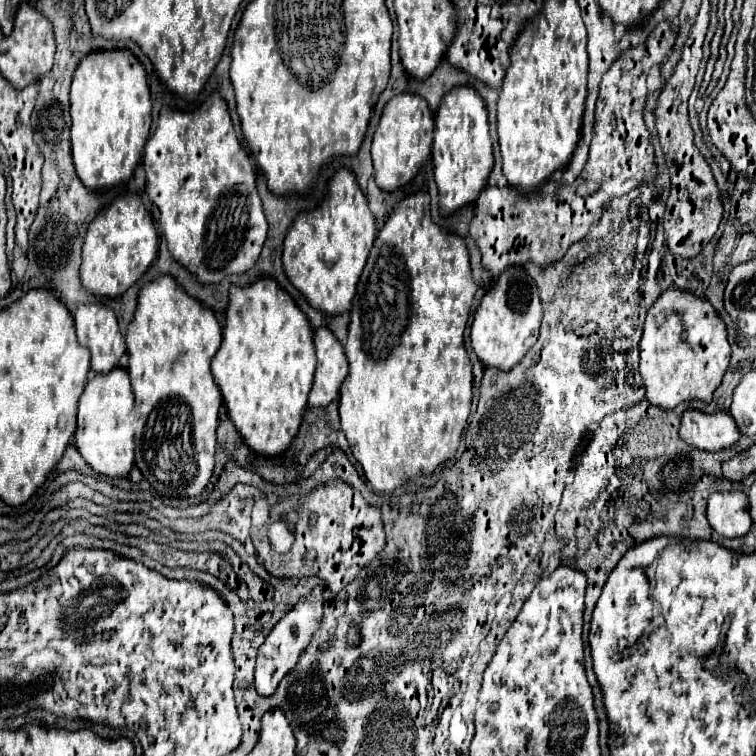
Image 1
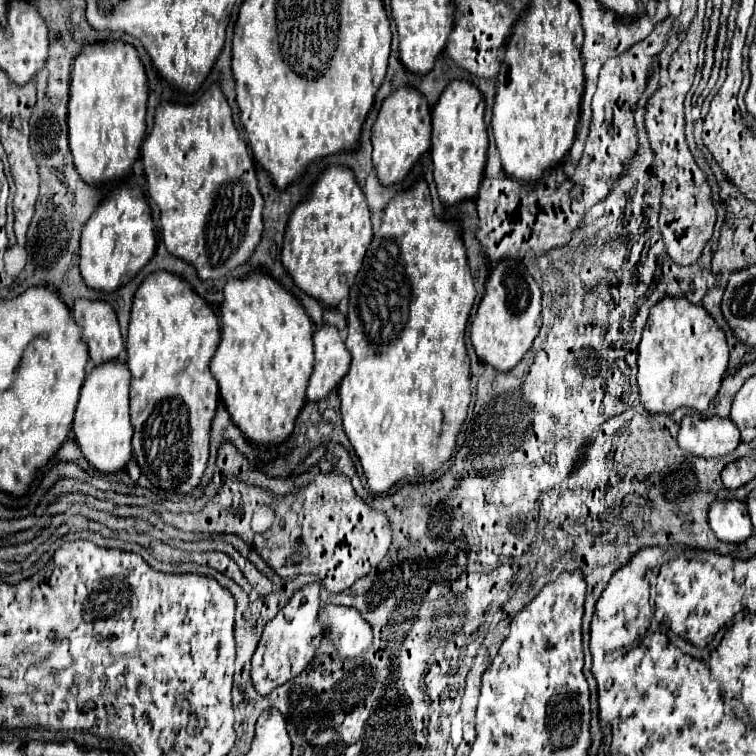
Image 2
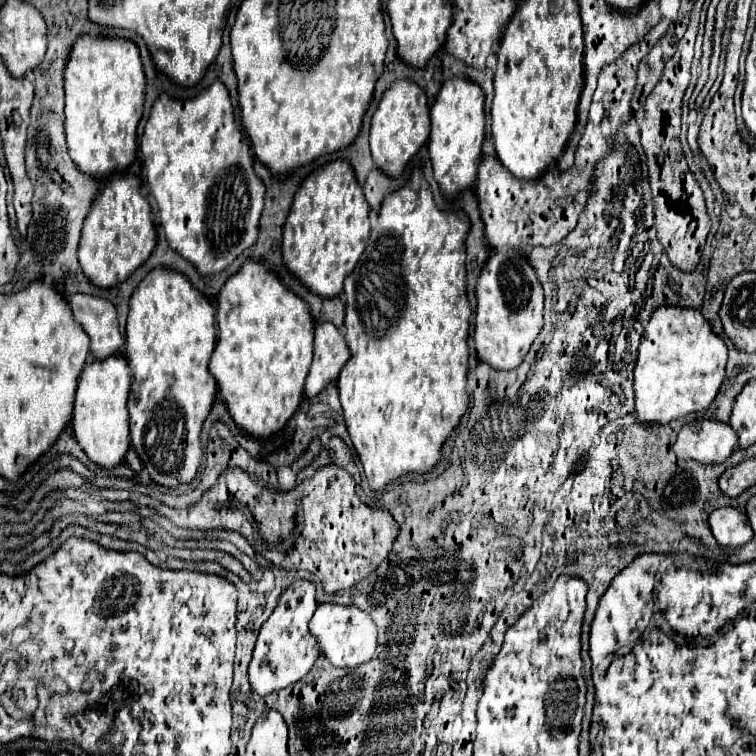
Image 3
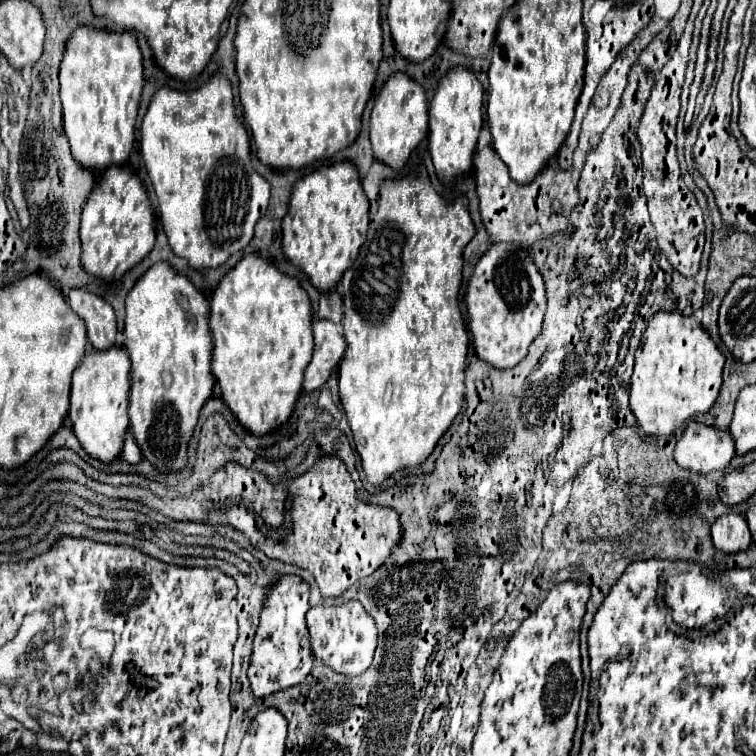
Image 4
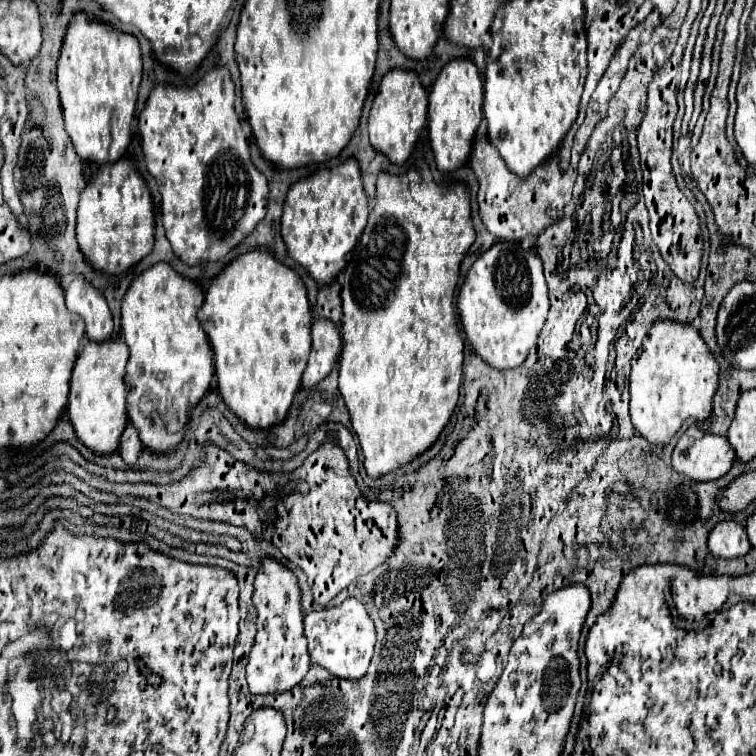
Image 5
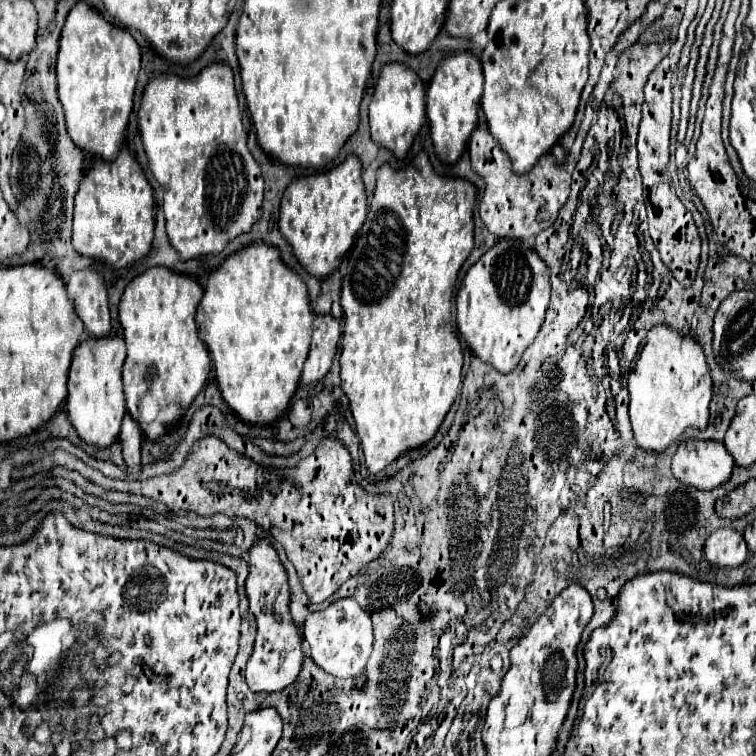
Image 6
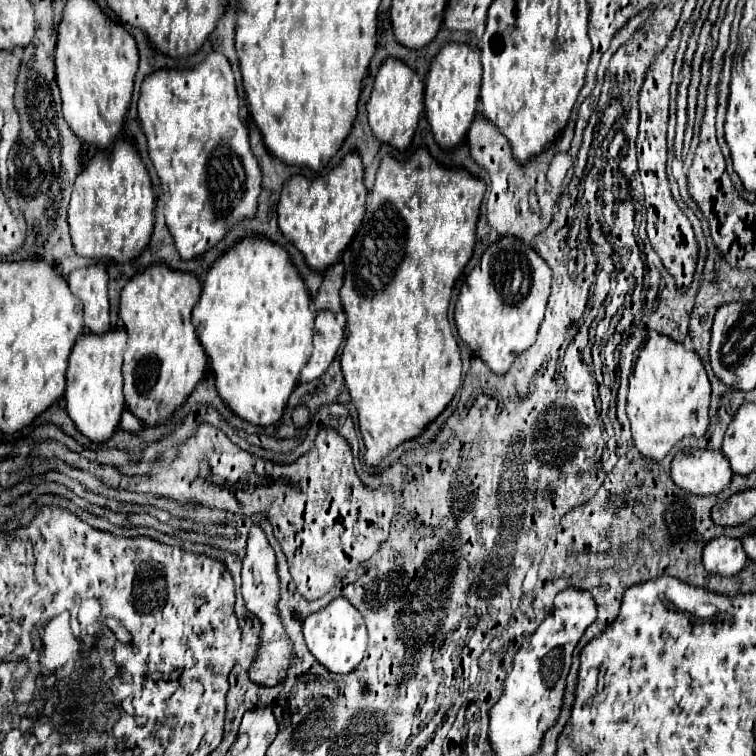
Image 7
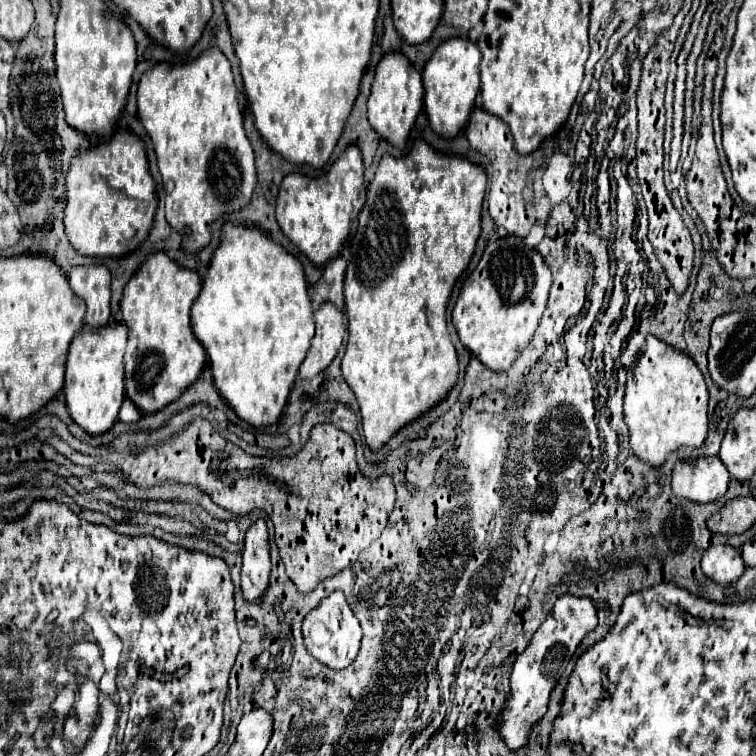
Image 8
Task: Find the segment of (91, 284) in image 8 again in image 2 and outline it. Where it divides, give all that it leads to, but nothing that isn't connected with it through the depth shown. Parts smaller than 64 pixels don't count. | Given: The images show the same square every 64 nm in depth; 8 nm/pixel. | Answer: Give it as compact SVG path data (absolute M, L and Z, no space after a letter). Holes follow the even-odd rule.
M76 300L72 304L74 322L82 328L82 340L88 344L94 366L116 360L124 350L124 340L116 312L108 302Z

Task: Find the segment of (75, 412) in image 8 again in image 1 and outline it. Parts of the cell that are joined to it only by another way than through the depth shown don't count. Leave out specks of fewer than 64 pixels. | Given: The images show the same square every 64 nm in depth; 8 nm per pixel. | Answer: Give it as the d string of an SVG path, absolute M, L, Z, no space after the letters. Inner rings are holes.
M116 368L108 374L94 376L80 398L78 406L78 430L76 448L94 472L108 478L128 478L134 466L134 396L130 376L124 368Z

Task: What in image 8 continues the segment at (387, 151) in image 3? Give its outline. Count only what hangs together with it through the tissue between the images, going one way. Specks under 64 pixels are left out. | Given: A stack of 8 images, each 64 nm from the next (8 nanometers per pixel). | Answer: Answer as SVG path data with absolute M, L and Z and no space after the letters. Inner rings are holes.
M388 52L382 56L376 76L372 82L372 94L368 98L368 122L378 132L378 136L396 148L404 148L410 130L422 110L422 76L412 68L408 58L400 52Z

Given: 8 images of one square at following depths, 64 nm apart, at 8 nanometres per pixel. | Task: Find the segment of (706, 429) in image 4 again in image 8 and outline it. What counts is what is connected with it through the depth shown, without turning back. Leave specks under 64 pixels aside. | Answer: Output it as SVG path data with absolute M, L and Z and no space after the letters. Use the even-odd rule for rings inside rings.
M700 456L696 460L678 460L672 468L672 490L680 498L696 502L714 502L726 494L730 482L728 468L718 456Z

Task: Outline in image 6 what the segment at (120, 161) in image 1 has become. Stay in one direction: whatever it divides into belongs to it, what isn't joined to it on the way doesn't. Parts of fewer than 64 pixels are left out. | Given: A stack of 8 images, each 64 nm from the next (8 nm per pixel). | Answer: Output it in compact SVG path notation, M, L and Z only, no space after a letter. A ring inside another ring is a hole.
M78 2L64 24L58 52L58 94L66 114L66 130L74 144L106 162L116 160L134 104L140 74L140 46L130 32L106 22L86 2Z

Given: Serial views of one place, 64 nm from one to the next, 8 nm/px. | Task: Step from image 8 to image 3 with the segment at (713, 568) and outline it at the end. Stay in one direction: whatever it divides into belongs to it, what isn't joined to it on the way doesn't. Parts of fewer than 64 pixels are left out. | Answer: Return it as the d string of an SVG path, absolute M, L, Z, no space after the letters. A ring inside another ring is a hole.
M732 506L714 510L712 516L708 516L708 524L712 528L714 538L724 548L740 548L748 544L754 536L746 512Z

